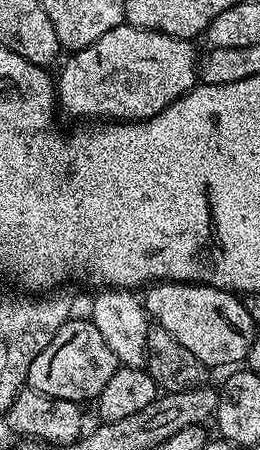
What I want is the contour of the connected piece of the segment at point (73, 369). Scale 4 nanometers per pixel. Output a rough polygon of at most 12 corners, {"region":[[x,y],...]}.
{"region":[[69,319],[27,384],[95,402],[118,362],[91,319]]}

